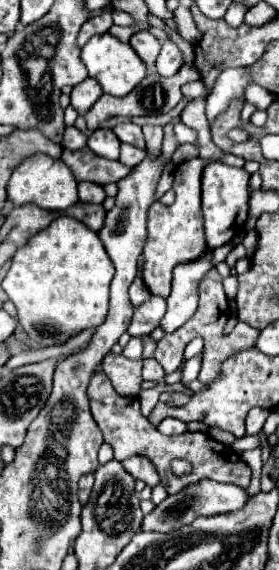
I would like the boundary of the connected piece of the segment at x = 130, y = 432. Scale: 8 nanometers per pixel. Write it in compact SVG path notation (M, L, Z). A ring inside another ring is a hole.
M102 370L94 372L94 376L90 378L88 398L90 398L92 416L104 434L104 442L108 442L114 448L114 458L122 462L134 454L148 456L154 462L154 466L160 474L160 480L166 486L168 494L180 492L186 484L192 484L194 480L202 480L202 478L210 478L210 480L218 480L218 482L232 482L232 484L238 484L242 488L246 488L250 484L250 476L252 476L250 466L236 452L230 452L228 448L214 444L210 438L206 438L204 432L184 432L178 436L162 436L150 424L148 418L142 416L138 398L118 396L110 378ZM174 458L188 460L194 470L186 476L172 474L172 460Z

